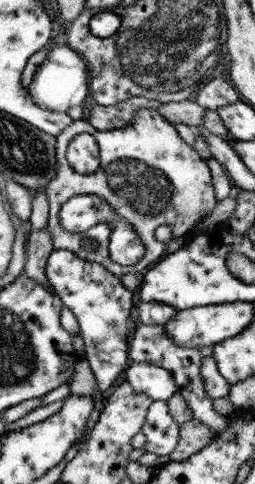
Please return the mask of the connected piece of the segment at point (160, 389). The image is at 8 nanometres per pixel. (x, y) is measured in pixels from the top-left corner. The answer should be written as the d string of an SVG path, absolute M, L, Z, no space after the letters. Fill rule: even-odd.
M134 362L126 369L125 381L132 385L136 393L144 393L152 401L168 401L178 392L172 373L164 367L156 367L149 362Z

